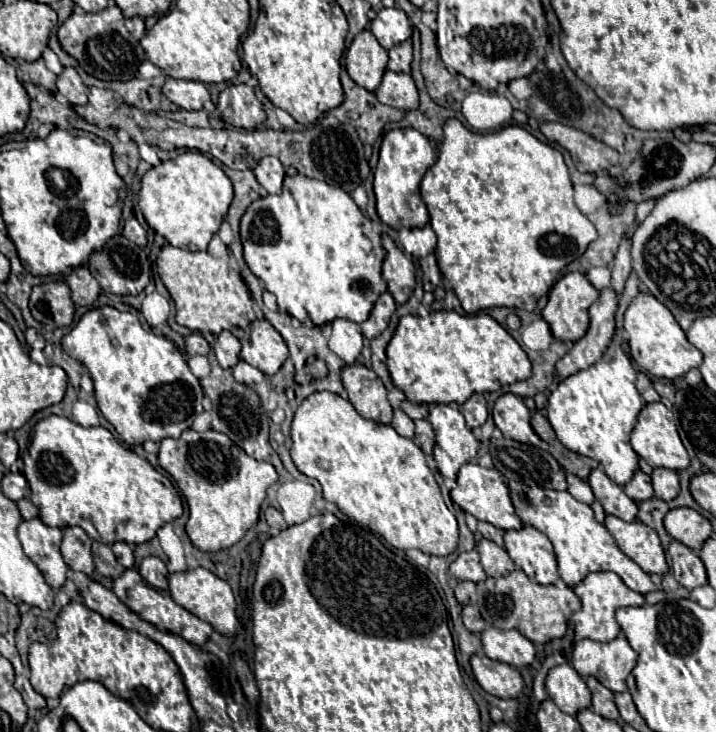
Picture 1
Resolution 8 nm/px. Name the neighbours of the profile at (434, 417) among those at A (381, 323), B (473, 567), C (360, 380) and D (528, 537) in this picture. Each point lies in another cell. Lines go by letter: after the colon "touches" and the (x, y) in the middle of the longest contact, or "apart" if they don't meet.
A: apart
B: apart
C: apart
D: apart

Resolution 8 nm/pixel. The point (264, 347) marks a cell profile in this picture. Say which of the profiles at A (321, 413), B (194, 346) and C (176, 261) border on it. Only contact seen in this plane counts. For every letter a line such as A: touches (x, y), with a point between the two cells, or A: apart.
A: apart
B: apart
C: touches (246, 327)

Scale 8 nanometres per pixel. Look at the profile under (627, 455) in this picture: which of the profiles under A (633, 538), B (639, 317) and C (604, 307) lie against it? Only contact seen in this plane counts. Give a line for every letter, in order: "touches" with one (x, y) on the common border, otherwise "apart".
A: apart
B: touches (632, 360)
C: touches (588, 366)

